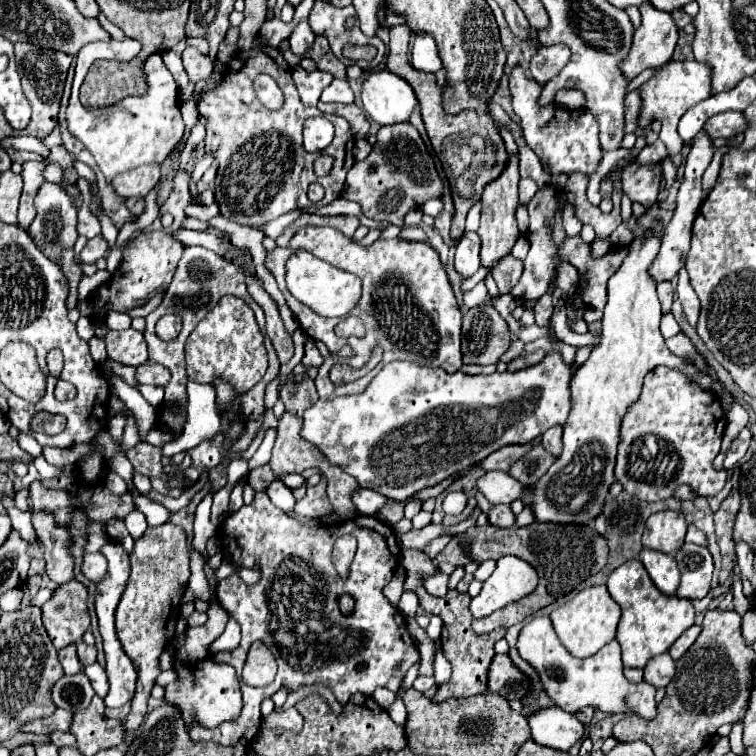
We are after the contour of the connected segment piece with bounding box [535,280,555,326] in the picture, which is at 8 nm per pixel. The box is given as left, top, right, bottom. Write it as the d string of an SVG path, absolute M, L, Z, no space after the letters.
M551 280L549 284L549 290L537 300L535 304L535 324L537 326L547 326L549 324L549 318L553 314L553 304L551 304L551 294L555 290L555 280Z

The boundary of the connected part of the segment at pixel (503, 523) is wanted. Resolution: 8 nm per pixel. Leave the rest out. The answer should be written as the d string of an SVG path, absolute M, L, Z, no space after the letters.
M499 504L489 510L489 522L499 528L513 528L515 526L515 514L509 504Z

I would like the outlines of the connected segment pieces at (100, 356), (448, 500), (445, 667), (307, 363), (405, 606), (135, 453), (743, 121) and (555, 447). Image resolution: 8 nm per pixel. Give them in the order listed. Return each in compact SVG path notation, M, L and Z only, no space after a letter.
M91 338L89 340L89 348L91 348L91 356L97 364L103 364L107 360L107 350L105 350L105 342L99 340L99 338Z
M449 492L443 500L443 510L445 514L451 514L451 516L459 516L467 506L467 496L463 492Z
M435 652L435 680L437 684L445 684L447 678L451 678L451 664L441 652Z
M307 338L307 342L305 342L305 356L303 356L303 366L305 366L305 368L311 368L311 366L319 368L321 364L323 364L323 356L319 354L319 350L317 350L317 346L315 346L315 340Z
M404 591L398 602L397 608L405 621L410 622L414 620L419 608L417 595L411 591Z
M139 442L131 450L127 450L127 458L133 464L133 470L139 474L145 474L149 478L161 476L163 474L163 464L161 464L161 448Z
M721 112L705 122L705 130L711 134L711 138L733 138L747 130L747 118L743 112Z
M553 426L549 428L543 436L541 436L541 446L553 454L553 456L559 456L561 454L561 448L563 448L563 428L561 426Z

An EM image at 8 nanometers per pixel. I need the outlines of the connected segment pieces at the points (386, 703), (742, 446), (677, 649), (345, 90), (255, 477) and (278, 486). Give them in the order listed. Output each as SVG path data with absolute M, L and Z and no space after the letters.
M378 687L371 696L381 708L388 709L397 697L397 693L391 692L386 687Z
M743 430L731 444L731 450L727 452L727 458L725 458L725 470L731 470L747 452L749 444L751 444L751 438L753 438L753 432L751 430Z
M691 626L683 636L679 636L679 640L677 640L677 642L671 646L671 650L669 650L671 658L673 658L673 660L679 660L679 658L689 650L689 646L697 640L699 632L701 632L701 626Z
M335 78L321 94L321 102L353 102L353 90L349 86L349 82Z
M261 466L251 470L249 474L249 484L253 486L253 490L265 490L269 486L269 466Z
M280 480L273 481L267 489L267 494L271 502L288 513L293 510L296 500L291 492Z

